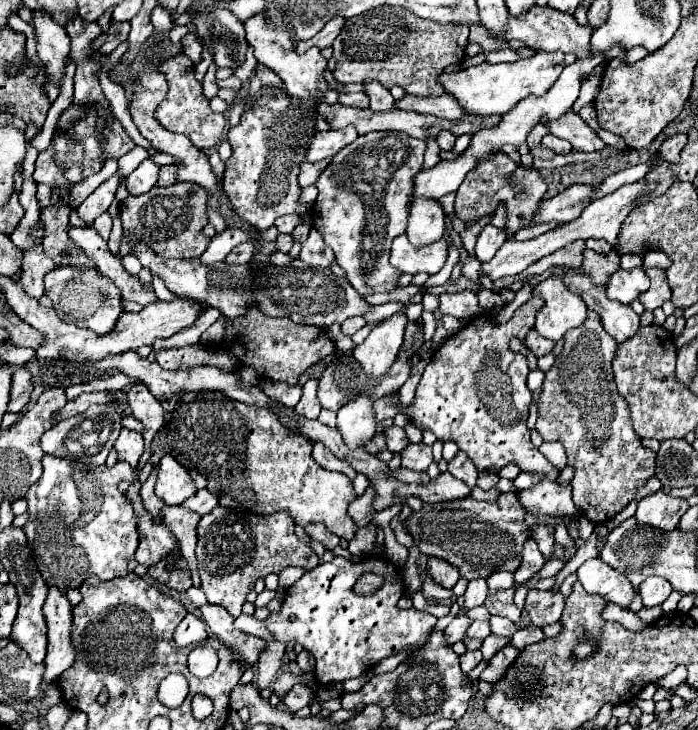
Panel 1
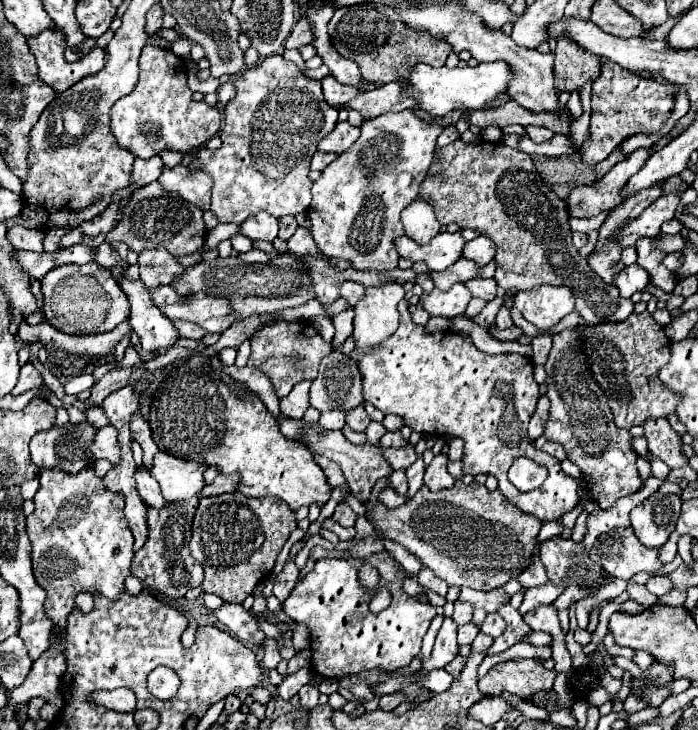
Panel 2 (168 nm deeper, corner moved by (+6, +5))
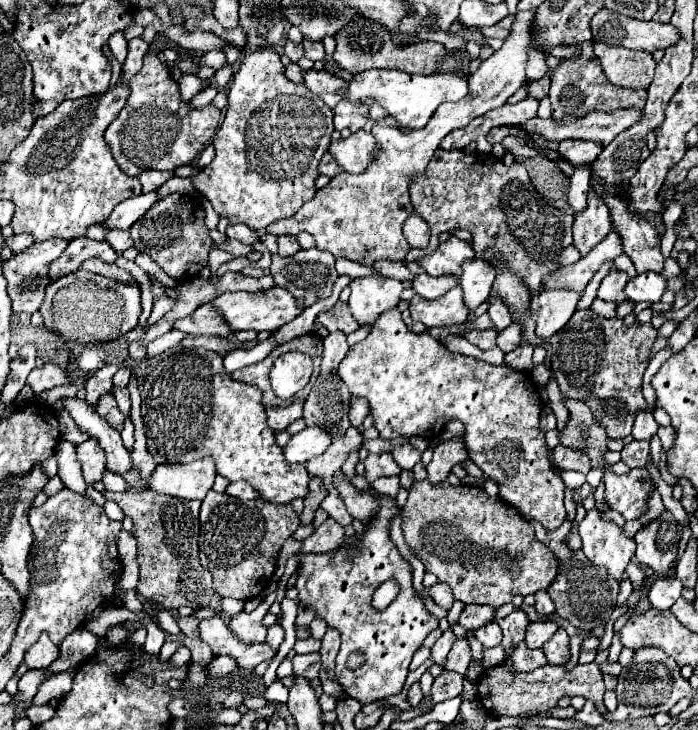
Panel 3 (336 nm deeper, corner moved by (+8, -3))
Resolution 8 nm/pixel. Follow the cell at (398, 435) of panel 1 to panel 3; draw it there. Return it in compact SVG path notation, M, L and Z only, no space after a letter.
M404 444L404 446L394 448L394 450L392 450L392 456L394 456L394 460L398 462L398 466L404 468L404 470L414 468L414 466L420 462L420 458L422 458L422 454L420 454L416 448L412 448L410 444Z

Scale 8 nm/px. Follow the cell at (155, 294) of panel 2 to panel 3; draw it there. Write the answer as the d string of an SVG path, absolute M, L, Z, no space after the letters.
M204 304L196 312L192 312L192 316L176 320L176 330L194 334L194 336L210 334L210 336L222 336L222 338L230 336L234 332L230 328L230 324L222 318L220 310L214 308L212 304Z

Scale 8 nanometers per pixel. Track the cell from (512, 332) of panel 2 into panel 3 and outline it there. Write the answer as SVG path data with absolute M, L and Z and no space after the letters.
M486 328L486 330L470 330L468 334L464 334L468 338L468 342L476 344L482 350L490 350L496 346L496 336L498 330L496 328Z

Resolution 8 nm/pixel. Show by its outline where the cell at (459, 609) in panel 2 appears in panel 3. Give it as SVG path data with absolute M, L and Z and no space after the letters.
M466 604L462 616L460 616L460 626L464 626L466 630L476 630L484 624L490 624L494 622L494 616L496 616L496 608L494 606L472 606L472 604Z

